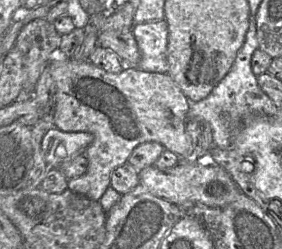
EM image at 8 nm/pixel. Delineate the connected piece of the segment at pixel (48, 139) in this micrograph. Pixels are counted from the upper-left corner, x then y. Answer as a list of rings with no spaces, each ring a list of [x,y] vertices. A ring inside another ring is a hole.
[[[55,127],[42,139],[42,152],[50,168],[58,169],[78,155],[83,155],[94,139],[89,132],[64,132]]]

